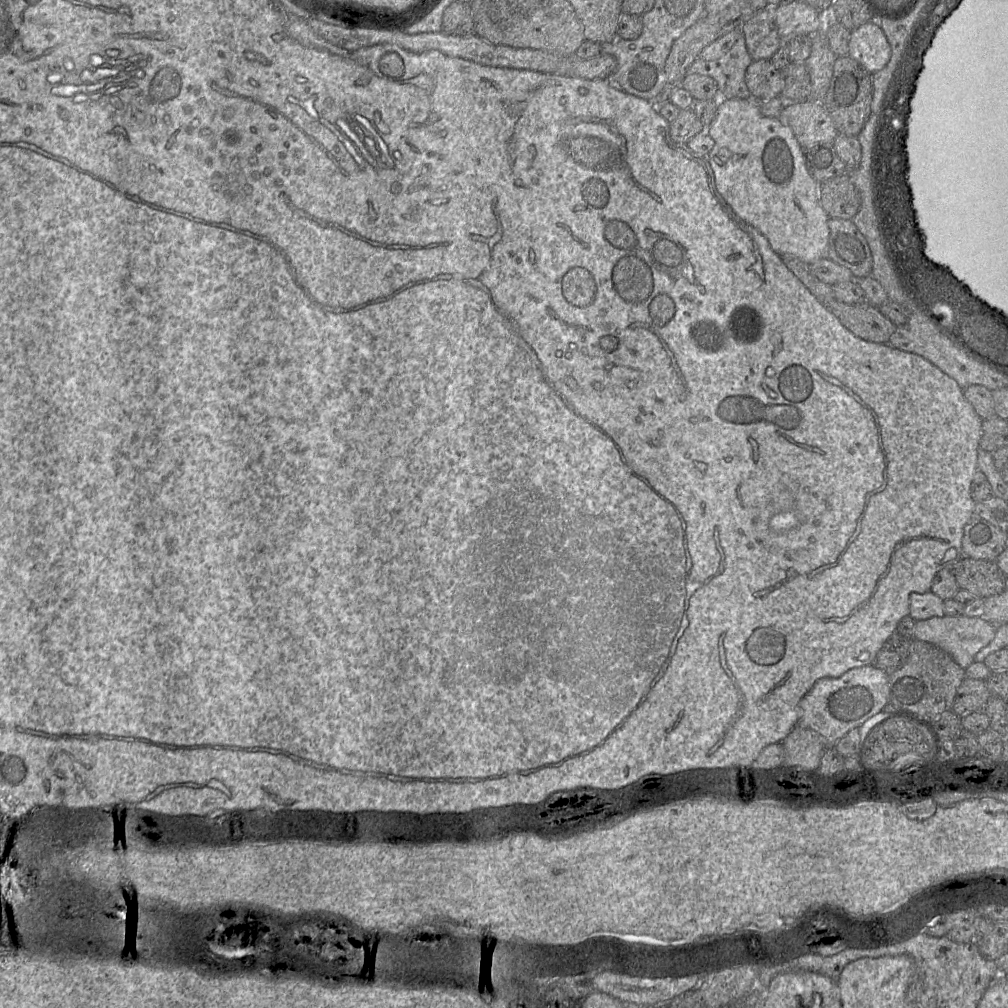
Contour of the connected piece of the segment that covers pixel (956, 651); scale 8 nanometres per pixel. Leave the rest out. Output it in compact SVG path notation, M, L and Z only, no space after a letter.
M942 616L916 621L914 639L930 643L949 654L963 669L974 662L975 655L987 646L995 637L997 626L982 617Z

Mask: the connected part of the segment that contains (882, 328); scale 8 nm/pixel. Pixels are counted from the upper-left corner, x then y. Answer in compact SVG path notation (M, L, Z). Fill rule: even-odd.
M835 300L830 311L854 335L866 341L887 344L897 326L869 303L846 304Z

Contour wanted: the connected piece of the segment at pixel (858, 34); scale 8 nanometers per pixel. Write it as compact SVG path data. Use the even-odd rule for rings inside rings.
M871 20L851 31L848 55L874 73L889 62L891 47L883 30Z

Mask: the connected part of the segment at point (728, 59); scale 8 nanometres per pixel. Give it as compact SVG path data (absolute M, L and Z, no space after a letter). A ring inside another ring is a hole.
M743 36L739 37L732 48L715 60L697 58L688 68L687 74L701 74L712 77L718 85L713 100L746 99L751 97L745 83L747 67L753 61L747 51Z

